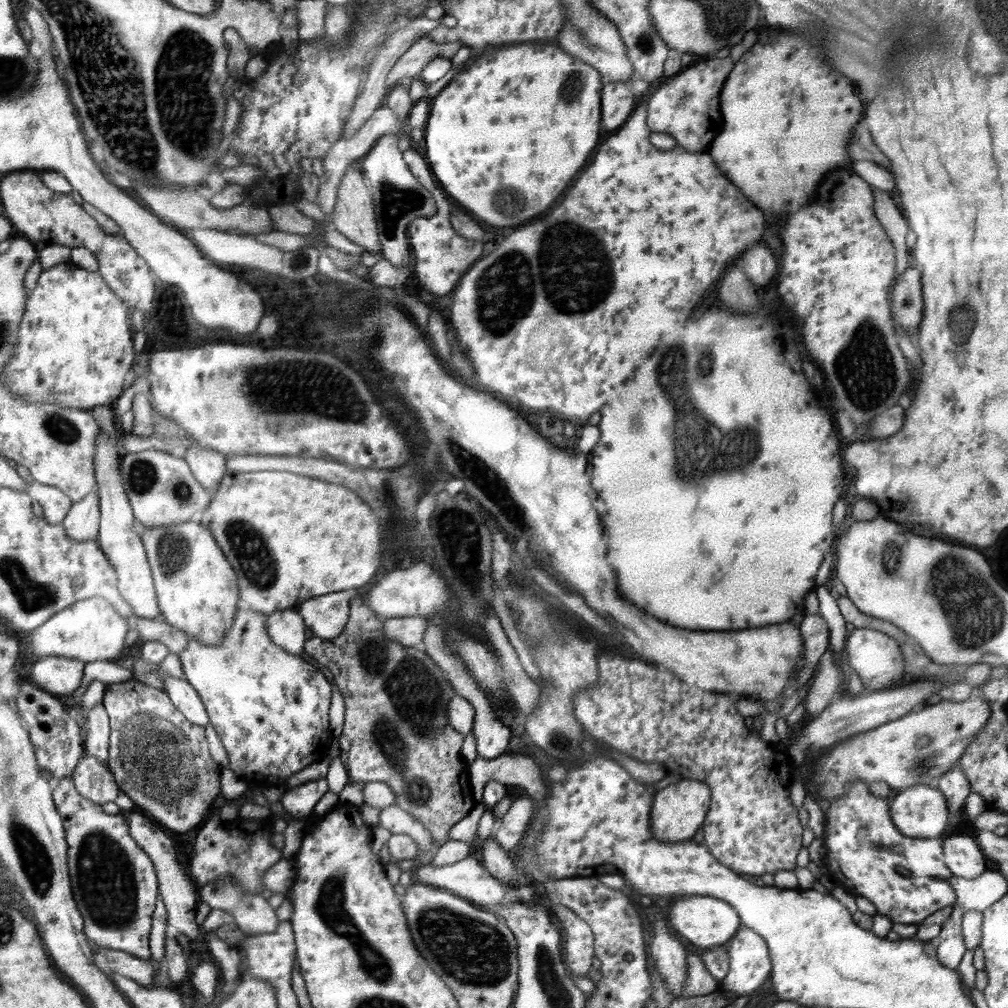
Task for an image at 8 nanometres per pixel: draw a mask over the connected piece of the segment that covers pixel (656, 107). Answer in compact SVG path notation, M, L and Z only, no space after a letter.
M714 58L708 62L698 62L670 77L662 88L650 96L647 104L647 127L651 132L663 132L676 140L688 152L706 150L712 138L718 134L720 120L719 96L728 72L732 70L730 58Z

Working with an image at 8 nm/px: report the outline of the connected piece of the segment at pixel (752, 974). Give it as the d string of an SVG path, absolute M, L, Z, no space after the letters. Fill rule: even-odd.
M748 927L740 928L726 943L729 971L720 987L744 995L753 993L771 973L769 950L764 938Z

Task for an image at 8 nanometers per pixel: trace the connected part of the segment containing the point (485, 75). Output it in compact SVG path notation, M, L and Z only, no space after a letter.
M529 41L506 45L504 47L494 48L490 55L480 55L472 66L465 70L460 70L454 78L448 82L445 88L439 92L432 102L428 122L426 123L423 138L426 140L425 159L430 165L432 174L440 182L440 188L446 190L447 196L456 200L462 208L466 208L470 214L476 216L476 220L482 220L490 226L518 226L526 224L544 210L548 210L560 194L566 190L572 178L584 168L588 156L600 142L601 124L601 90L603 84L600 81L601 74L593 66L582 62L579 58L572 56L562 50L558 45L552 42Z

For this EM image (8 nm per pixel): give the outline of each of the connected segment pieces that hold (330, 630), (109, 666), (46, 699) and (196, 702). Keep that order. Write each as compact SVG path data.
M346 591L309 598L296 608L309 634L318 638L336 638L348 622L351 596Z
M96 661L87 663L83 669L80 688L77 697L81 698L85 693L87 686L94 680L110 685L118 682L124 682L133 677L133 671L122 667L119 661Z
M22 680L19 691L13 699L13 705L29 732L38 767L47 769L55 780L71 777L79 760L86 754L83 747L82 728L63 698L42 690L30 681Z
M164 675L163 691L192 724L205 727L209 725L209 716L204 703L197 690L186 679Z

